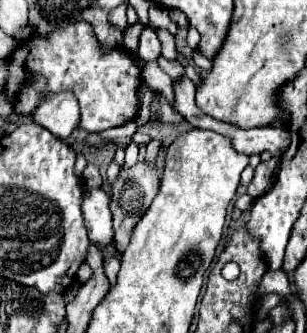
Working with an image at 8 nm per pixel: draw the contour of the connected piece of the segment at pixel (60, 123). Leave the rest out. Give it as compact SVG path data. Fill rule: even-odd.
M53 93L32 114L33 121L49 129L55 137L69 137L79 125L79 105L73 93Z

